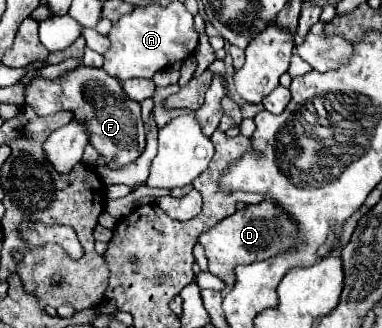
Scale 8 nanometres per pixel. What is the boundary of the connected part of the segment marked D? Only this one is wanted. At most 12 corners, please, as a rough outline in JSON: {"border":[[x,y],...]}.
{"border":[[271,200],[199,236],[209,272],[229,288],[235,266],[285,252],[293,222]]}

